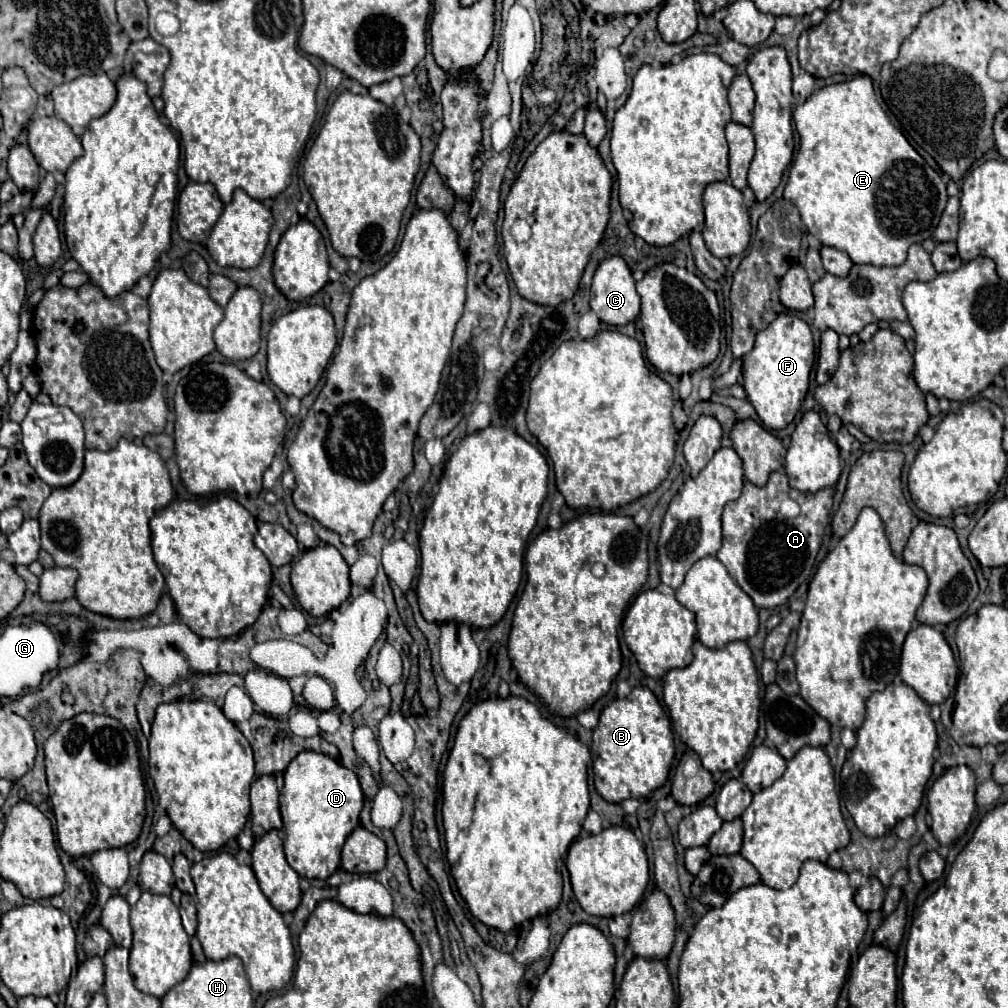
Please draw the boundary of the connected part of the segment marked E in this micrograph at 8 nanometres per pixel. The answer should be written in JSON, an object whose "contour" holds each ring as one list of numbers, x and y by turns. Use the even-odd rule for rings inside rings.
{"contour":[[858,75,850,81,826,85,822,89,818,89,802,105,796,107,796,111,793,113,793,122,795,128,798,129,798,135,800,135,800,149,798,149,798,154,792,162,792,166,790,166,790,177,788,177,788,183,786,183,786,189,784,189,784,199,792,201,800,209,800,217,802,217,808,233,814,235,822,245,830,245,830,247,836,247,840,251,846,251,848,257,854,263,896,267,896,265,902,265,906,261,906,251,912,243,922,243,924,239,932,237,932,233,934,233,934,229,936,229,936,225,938,225,938,221,944,213,944,207,946,207,946,199,948,199,946,185,944,185,942,177,932,167,926,165,926,161,914,151,914,147,908,143,906,137,888,119,888,115,882,111,878,99,874,95,872,79,868,75]]}

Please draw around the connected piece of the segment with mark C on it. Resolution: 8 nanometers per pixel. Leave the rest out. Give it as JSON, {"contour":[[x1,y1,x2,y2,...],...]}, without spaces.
{"contour":[[608,257,598,265,594,279,592,279,590,293,592,293,590,295,590,307,598,315,600,321,604,321,612,327,620,327,620,325,628,325,628,323,638,319,640,297,636,293,634,277,632,277,632,273,630,273,630,269,622,257]]}

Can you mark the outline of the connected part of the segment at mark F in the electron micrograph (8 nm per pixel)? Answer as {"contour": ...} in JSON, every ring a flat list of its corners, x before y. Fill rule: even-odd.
{"contour":[[778,315,768,329,756,335,754,349,742,359,744,391,766,429,788,427,808,393,814,365,814,339,806,321,794,315]]}

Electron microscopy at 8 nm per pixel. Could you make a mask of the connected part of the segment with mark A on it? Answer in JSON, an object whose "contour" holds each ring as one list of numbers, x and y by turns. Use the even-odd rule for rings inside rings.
{"contour":[[784,471,770,475,764,487,744,483,742,495,730,501,722,513,722,549,718,559,724,563,736,583,752,597,756,607,774,609,782,605,800,583,804,583,814,567,822,535,830,523,834,489,822,489,818,493,800,493,788,485],[792,497,800,505,796,519,786,519,780,513,780,501]]}

